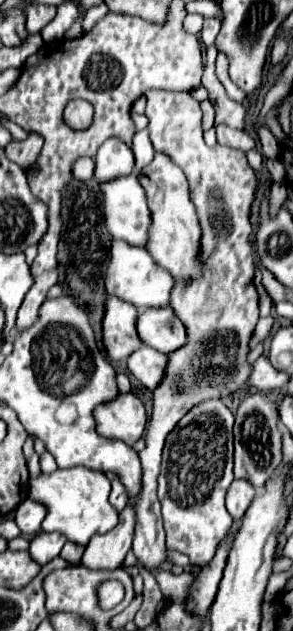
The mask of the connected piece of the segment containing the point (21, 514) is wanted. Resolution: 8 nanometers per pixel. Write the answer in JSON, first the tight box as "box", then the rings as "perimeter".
{"box":[16,498,48,536],"perimeter":[[[26,498],[18,510],[16,510],[16,524],[26,536],[34,536],[42,530],[42,520],[46,518],[48,510],[44,504],[34,502],[32,498]]]}

